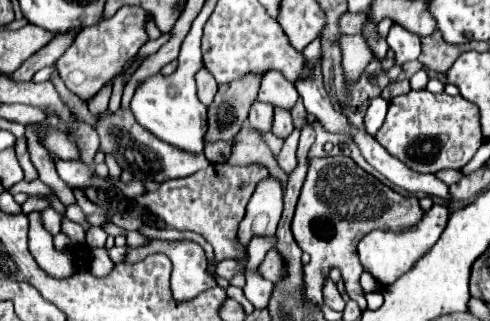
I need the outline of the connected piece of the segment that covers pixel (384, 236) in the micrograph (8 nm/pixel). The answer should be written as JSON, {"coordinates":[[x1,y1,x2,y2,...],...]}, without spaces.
{"coordinates":[[434,204,428,212,424,212,422,220,416,226,410,226,410,228,406,228,402,232,372,230,358,244,358,254,360,254,360,262,362,262,364,270,370,272,380,286,392,284,404,272,408,272,412,268,412,264,432,248,432,244,436,244,436,240,444,232,444,224,446,222,448,222,446,208,440,206,440,204]]}

